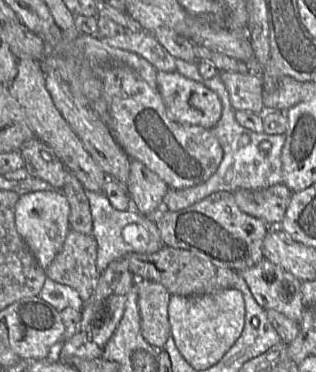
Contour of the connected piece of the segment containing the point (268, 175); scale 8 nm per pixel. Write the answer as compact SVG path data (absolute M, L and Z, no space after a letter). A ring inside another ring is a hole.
M176 58L175 64L177 72L181 75L201 83L216 92L219 96L222 104L222 114L219 121L210 130L212 130L212 133L222 147L223 157L219 167L207 181L184 189L169 189L163 199L165 211L185 209L218 191L234 193L238 189L260 190L283 183L281 152L286 136L284 134L271 135L264 132L256 133L241 126L235 120L235 110L230 103L229 93L219 75L205 79L201 76L196 62L187 62L183 59ZM263 141L271 143L269 151L264 152L260 149L260 143Z

